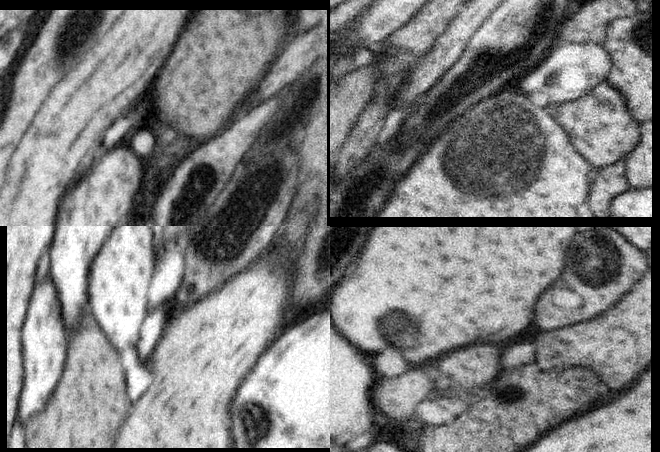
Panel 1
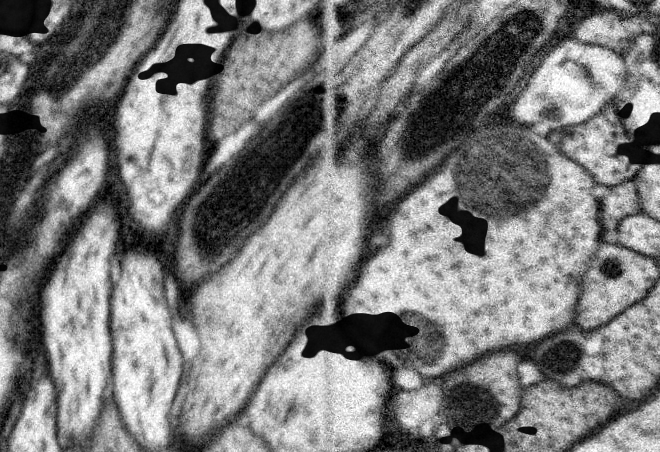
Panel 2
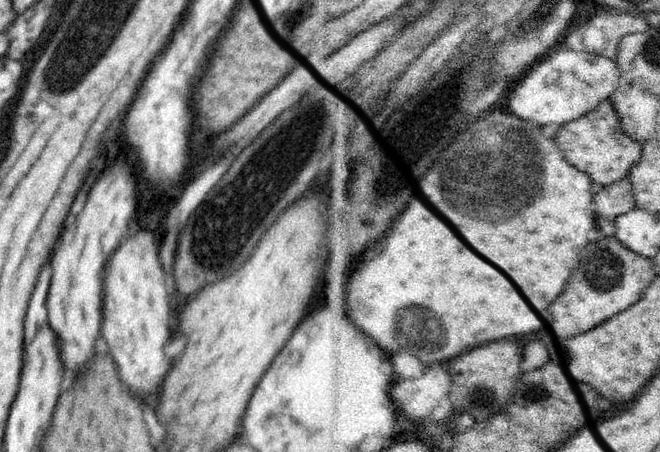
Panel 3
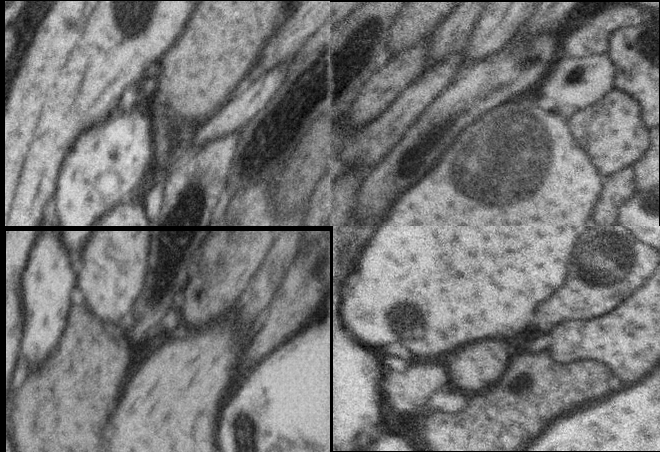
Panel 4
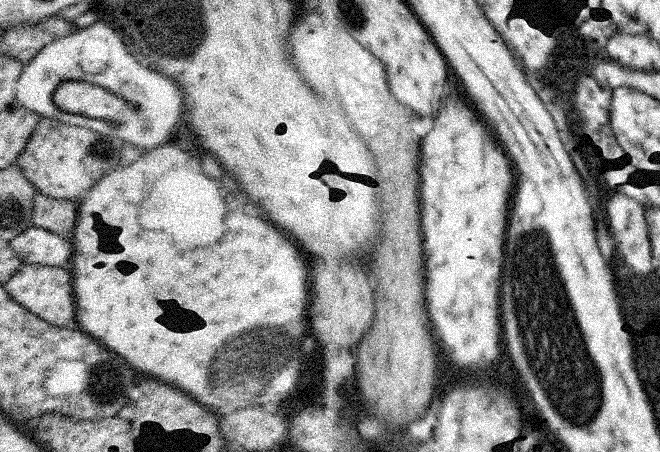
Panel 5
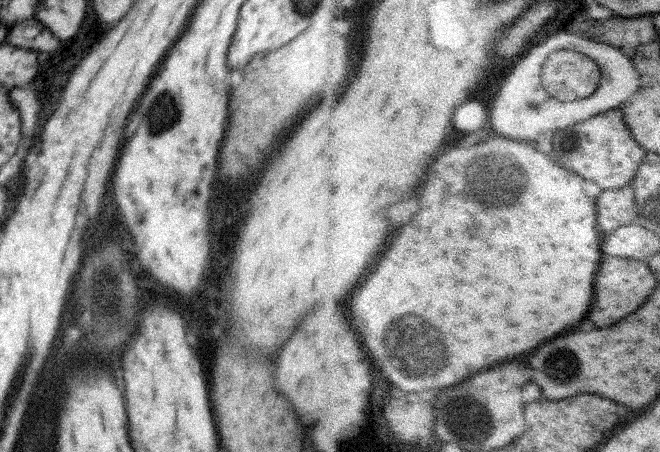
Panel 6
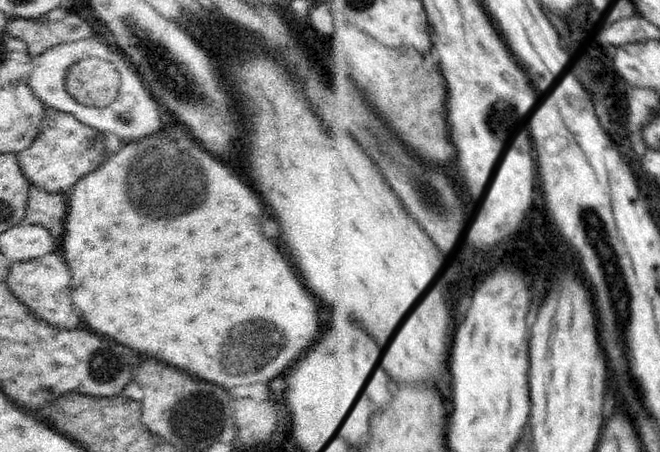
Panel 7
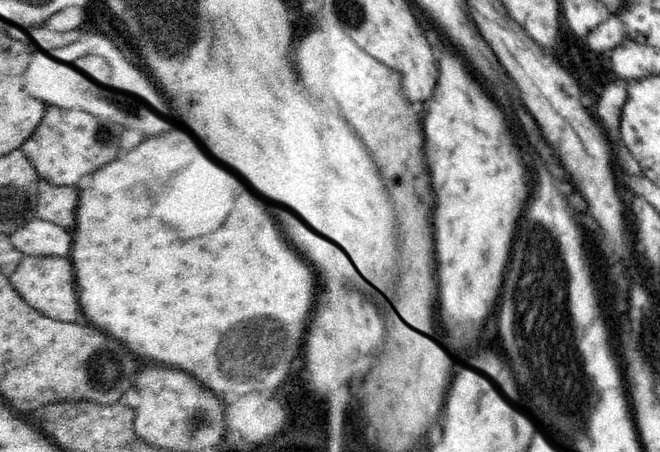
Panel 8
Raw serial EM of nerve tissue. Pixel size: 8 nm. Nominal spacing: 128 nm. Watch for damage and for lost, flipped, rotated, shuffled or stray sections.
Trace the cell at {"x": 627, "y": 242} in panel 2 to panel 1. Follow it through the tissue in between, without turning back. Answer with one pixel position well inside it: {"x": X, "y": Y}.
{"x": 646, "y": 212}

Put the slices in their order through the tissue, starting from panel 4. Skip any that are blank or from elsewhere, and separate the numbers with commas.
4, 1, 3, 2, 7, 6, 8, 5

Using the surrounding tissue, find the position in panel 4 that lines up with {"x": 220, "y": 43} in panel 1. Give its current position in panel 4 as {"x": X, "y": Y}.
{"x": 228, "y": 34}

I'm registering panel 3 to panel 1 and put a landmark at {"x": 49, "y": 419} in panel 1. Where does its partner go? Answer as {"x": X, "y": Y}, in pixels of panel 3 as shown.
{"x": 46, "y": 421}

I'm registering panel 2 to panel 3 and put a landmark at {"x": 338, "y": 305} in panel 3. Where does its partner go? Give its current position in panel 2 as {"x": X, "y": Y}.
{"x": 331, "y": 310}

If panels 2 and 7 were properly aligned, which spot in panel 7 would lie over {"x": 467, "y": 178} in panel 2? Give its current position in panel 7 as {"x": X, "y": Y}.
{"x": 196, "y": 181}

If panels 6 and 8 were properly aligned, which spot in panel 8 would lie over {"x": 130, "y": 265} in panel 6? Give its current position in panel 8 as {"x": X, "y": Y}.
{"x": 525, "y": 271}

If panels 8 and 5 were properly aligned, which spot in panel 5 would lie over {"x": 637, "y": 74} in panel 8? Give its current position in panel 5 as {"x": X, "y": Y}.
{"x": 640, "y": 71}

